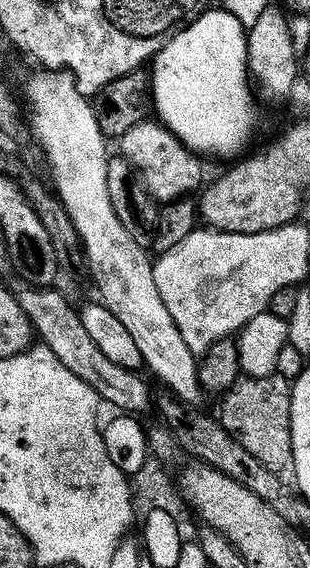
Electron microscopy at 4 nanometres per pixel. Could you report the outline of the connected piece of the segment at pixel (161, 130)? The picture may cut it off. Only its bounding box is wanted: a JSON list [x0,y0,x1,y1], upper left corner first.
[117,118,203,202]

